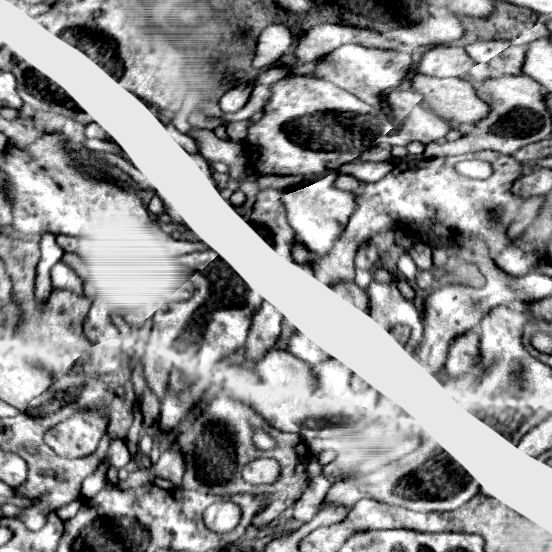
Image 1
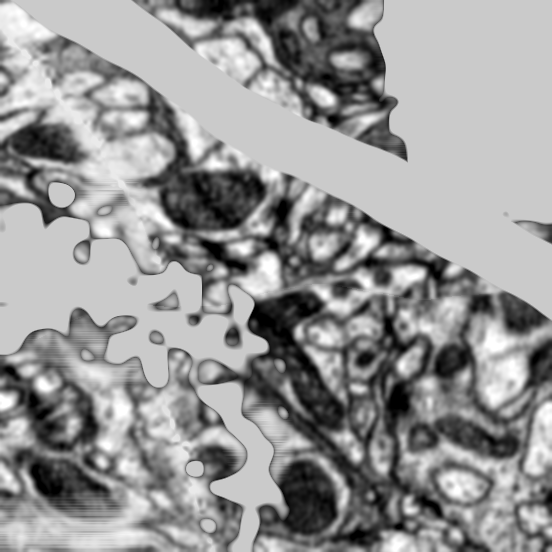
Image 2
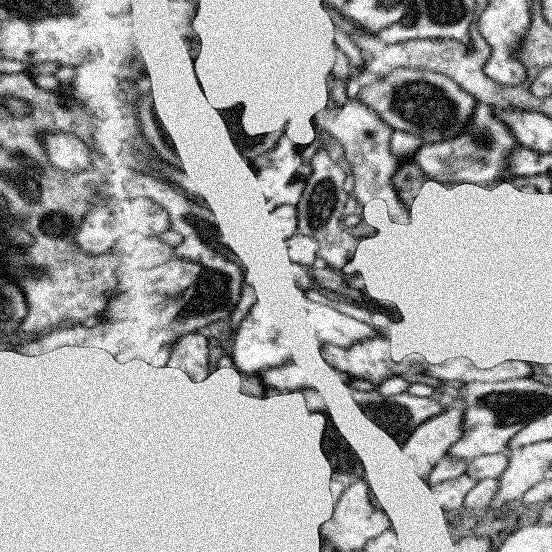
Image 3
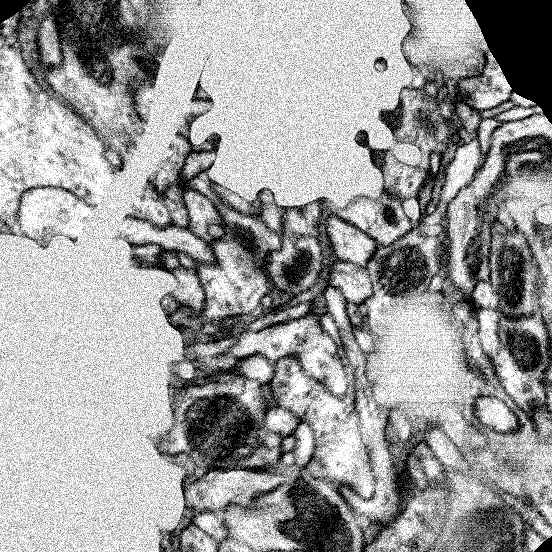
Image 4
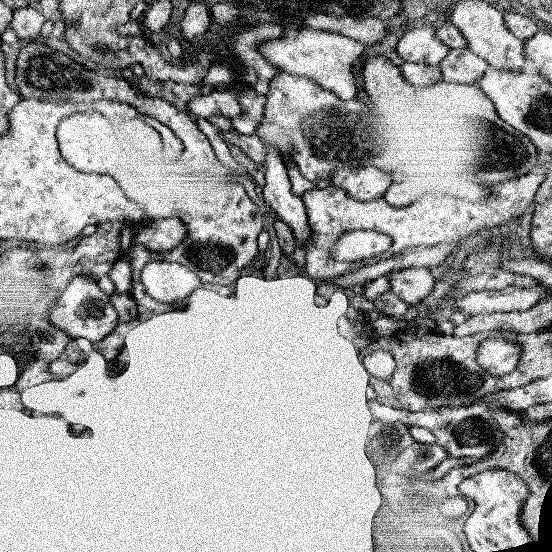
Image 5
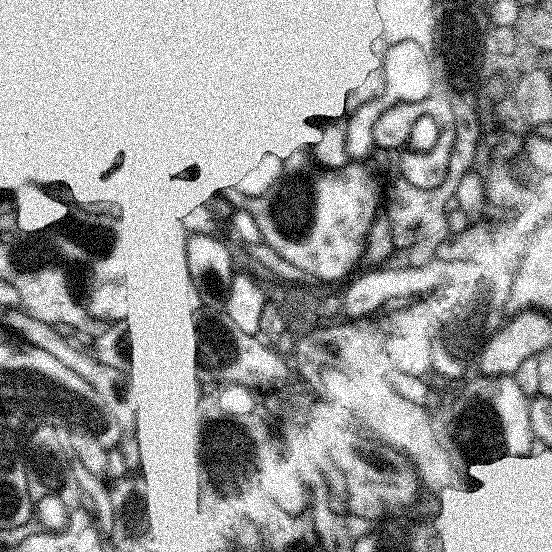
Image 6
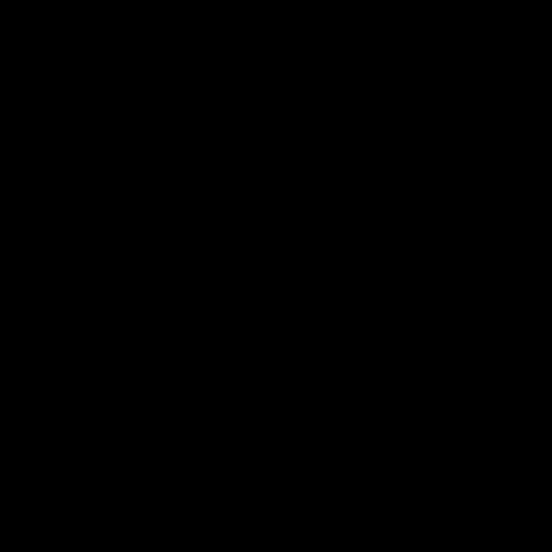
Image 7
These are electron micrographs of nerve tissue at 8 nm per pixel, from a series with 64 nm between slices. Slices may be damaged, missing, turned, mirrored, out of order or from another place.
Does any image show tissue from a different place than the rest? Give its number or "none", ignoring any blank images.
none

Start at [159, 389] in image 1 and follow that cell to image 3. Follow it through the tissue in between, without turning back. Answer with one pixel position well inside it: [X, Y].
[152, 220]

